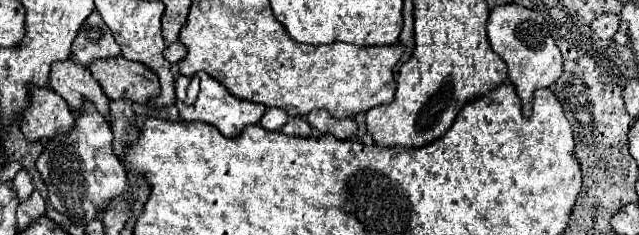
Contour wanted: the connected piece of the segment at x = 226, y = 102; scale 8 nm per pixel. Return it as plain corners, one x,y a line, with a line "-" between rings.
205,71
197,73
199,79
201,79
201,93
199,93
199,99
193,103
193,105
187,105
185,99
187,99
187,87
191,83
189,77
179,77
175,81
175,93
177,93
177,99
175,99
175,105
179,109
179,115
181,119
185,121
203,121
203,123
209,123
209,125
215,125
225,137
237,137
241,135
241,131
247,127
247,125
255,125
261,121
261,117
265,115
267,107
261,105
261,103
249,103
249,101
243,101
243,99
237,99
235,95
231,95
217,79
213,79
211,75
207,75

